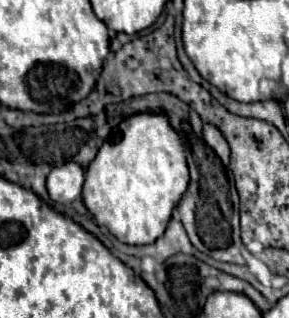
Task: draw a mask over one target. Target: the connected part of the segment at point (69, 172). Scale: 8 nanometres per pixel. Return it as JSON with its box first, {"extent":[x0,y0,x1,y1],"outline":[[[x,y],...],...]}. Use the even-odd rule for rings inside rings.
{"extent":[47,162,83,204],"outline":[[[75,162],[55,166],[47,176],[47,190],[53,202],[67,204],[81,196],[83,168]]]}

